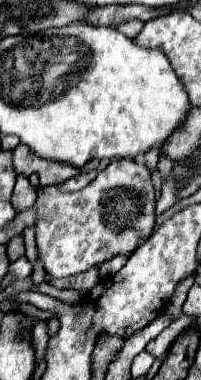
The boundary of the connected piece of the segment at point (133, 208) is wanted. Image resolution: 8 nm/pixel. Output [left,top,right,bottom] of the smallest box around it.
[35,158,157,278]

